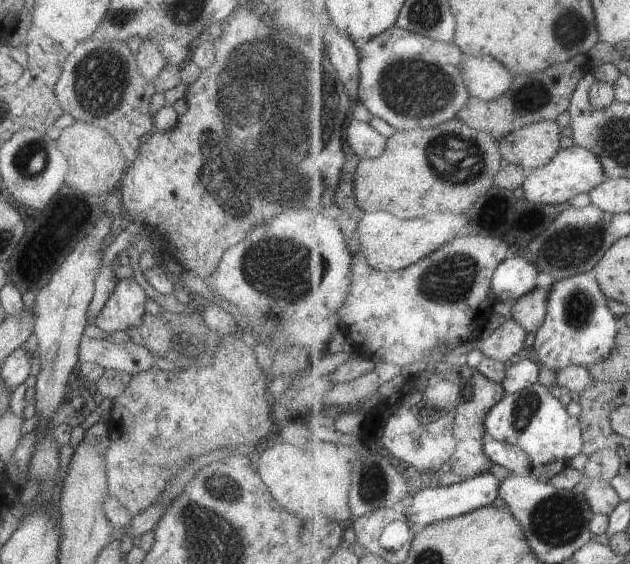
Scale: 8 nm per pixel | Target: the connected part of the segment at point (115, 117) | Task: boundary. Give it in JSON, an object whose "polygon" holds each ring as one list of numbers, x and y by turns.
{"polygon":[[89,37,78,42,62,66,61,74,54,84,54,93,61,110,69,114,75,121,81,123,91,123,103,130,107,130,118,144,121,154,127,164,135,160,139,146,147,140,148,134,153,130,153,115,150,114,149,100,155,92,154,80,145,80,137,68,135,55,130,51,127,42,123,40,113,40,113,42,103,42,100,39]]}

